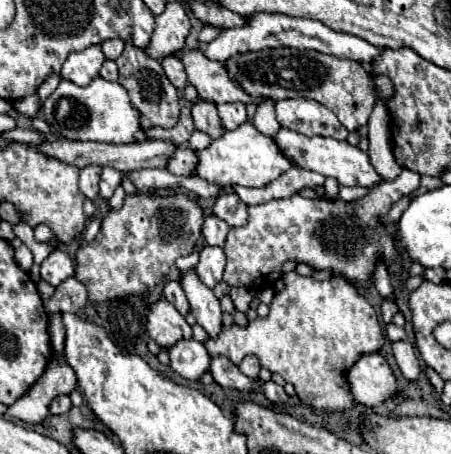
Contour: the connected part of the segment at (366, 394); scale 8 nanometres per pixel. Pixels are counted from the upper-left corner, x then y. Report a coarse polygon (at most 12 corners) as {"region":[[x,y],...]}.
{"region":[[364,353],[346,371],[354,401],[368,407],[398,393],[380,353]]}

